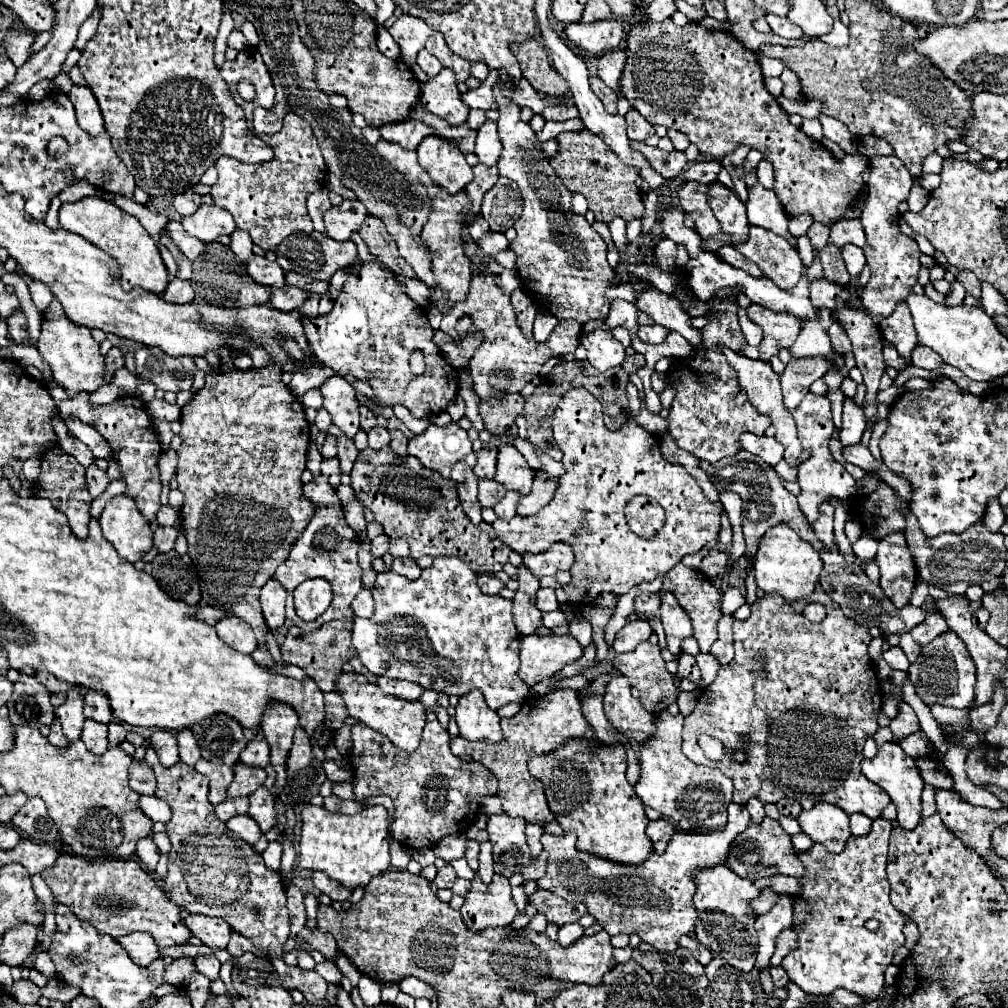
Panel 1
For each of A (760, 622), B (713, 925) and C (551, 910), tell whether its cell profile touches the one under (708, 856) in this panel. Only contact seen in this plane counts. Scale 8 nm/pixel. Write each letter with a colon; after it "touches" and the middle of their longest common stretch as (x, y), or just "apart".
A: touches (738, 803)
B: touches (695, 890)
C: touches (563, 897)

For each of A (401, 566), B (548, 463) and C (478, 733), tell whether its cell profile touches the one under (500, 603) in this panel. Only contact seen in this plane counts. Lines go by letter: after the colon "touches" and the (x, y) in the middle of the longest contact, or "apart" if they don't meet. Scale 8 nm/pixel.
A: touches (405, 575)
B: apart
C: touches (482, 695)

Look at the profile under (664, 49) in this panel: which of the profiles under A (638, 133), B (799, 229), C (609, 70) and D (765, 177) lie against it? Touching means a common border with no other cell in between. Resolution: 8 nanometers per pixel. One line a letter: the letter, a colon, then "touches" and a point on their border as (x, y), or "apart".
A: touches (643, 116)
B: touches (804, 213)
C: touches (622, 70)
D: touches (773, 171)

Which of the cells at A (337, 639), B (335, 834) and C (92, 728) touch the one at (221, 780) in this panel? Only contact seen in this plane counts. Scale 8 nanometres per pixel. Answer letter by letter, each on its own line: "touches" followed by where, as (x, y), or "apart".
A: apart
B: apart
C: apart

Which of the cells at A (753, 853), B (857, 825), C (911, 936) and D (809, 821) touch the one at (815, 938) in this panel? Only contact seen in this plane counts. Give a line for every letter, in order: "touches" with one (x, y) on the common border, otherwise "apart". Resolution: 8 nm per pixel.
A: touches (801, 862)
B: touches (867, 833)
C: touches (903, 933)
D: touches (831, 851)

